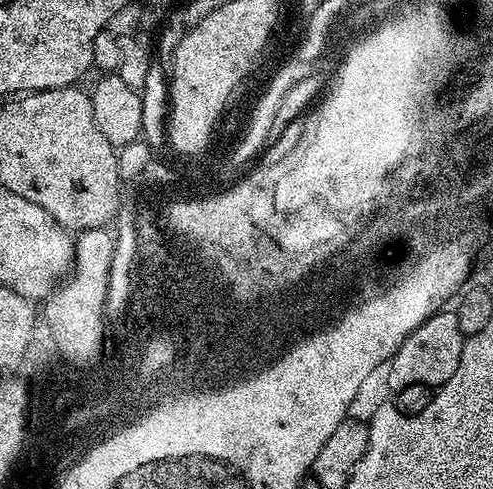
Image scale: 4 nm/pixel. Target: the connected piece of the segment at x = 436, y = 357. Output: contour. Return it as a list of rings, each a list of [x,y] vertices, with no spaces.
[[[442,309],[434,313],[419,329],[415,329],[399,345],[393,358],[384,372],[389,382],[390,392],[396,393],[407,389],[407,385],[427,385],[434,389],[442,387],[459,369],[459,361],[463,357],[463,345],[467,336],[459,329],[459,317],[456,310]]]

